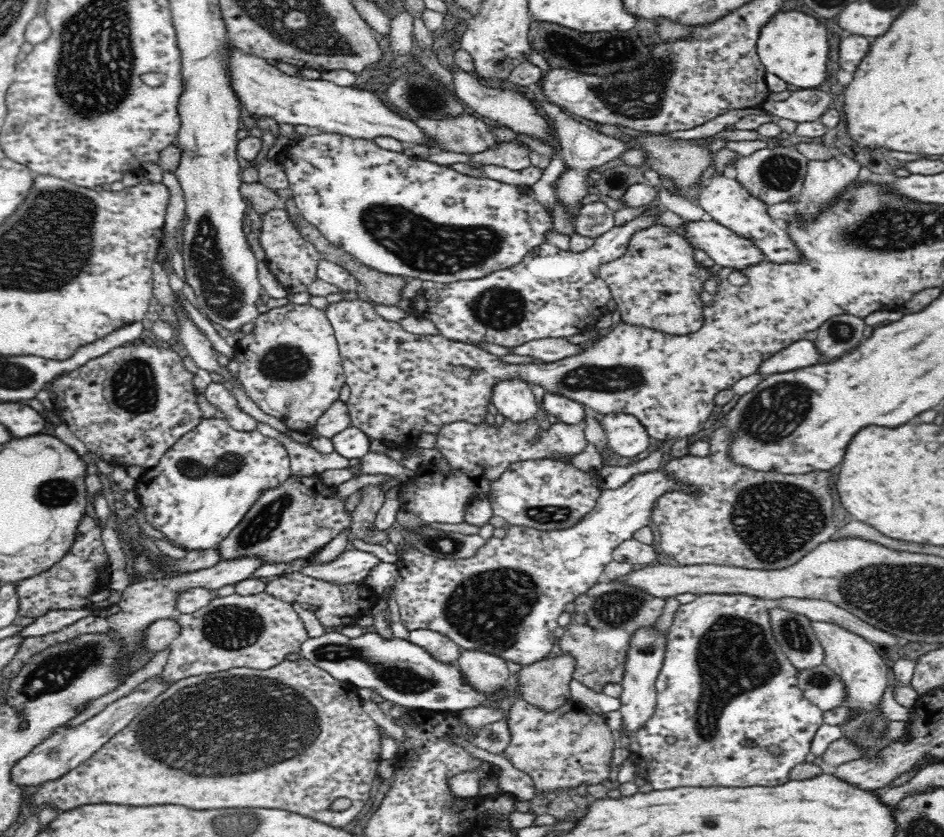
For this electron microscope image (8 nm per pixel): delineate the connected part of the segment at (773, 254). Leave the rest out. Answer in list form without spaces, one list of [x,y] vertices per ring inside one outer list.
[[[723,175],[712,177],[706,182],[704,188],[699,192],[700,208],[711,216],[714,222],[720,223],[737,234],[740,238],[747,238],[762,255],[762,260],[782,264],[790,261],[797,261],[801,254],[795,249],[791,238],[788,238],[787,231],[779,221],[774,221],[766,213],[766,205],[754,197],[750,197],[747,190],[740,186],[739,182],[729,180]]]

